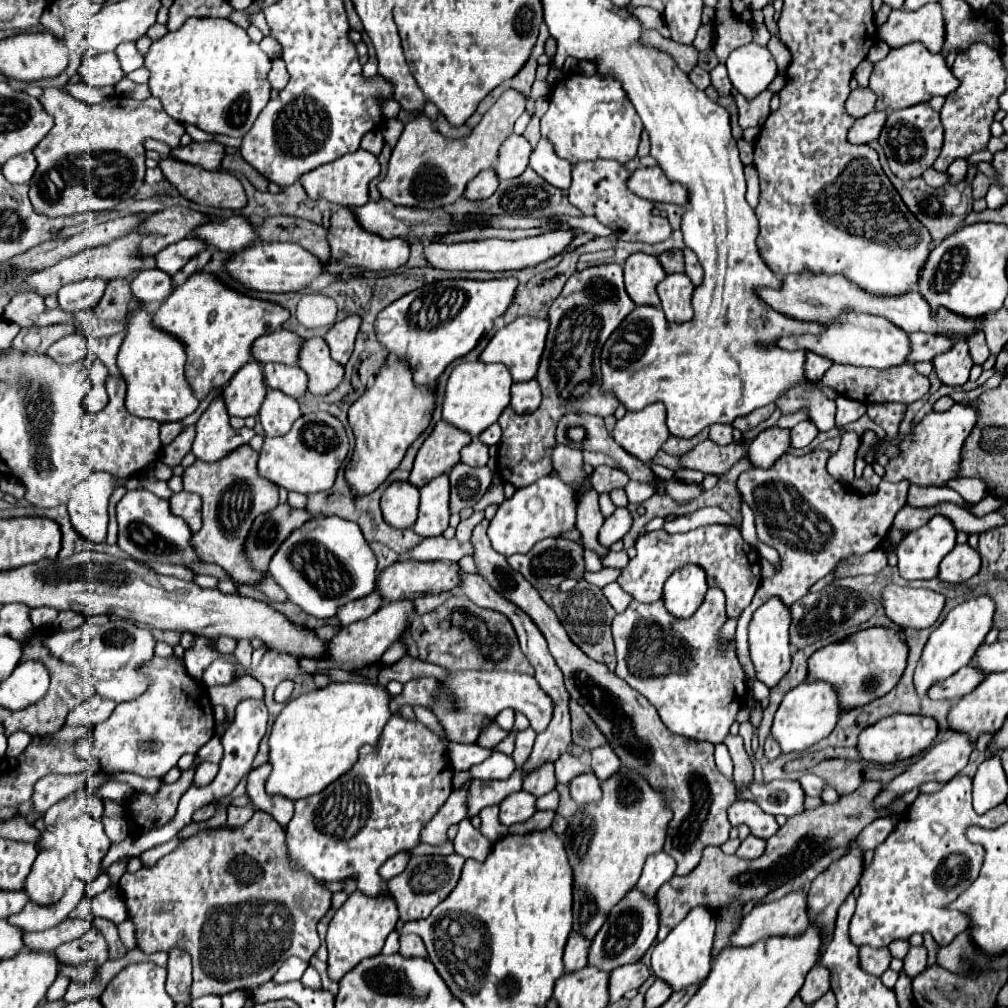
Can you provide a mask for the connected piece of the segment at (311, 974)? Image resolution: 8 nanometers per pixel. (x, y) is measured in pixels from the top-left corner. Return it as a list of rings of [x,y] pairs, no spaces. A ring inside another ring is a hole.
[[[307,967],[307,971],[301,977],[301,983],[307,987],[313,987],[313,989],[321,989],[321,978],[313,967]]]

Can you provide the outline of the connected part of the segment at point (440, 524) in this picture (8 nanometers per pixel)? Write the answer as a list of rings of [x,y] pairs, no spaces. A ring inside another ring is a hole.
[[[441,475],[421,487],[421,505],[413,531],[419,537],[437,537],[449,525],[449,477]]]

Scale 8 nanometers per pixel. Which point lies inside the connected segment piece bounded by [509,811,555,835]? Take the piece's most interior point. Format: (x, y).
(539, 821)

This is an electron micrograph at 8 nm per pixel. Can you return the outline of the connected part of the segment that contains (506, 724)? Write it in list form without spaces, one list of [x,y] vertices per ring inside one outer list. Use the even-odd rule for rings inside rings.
[[[513,709],[501,711],[501,713],[495,717],[495,721],[499,723],[499,727],[501,727],[501,729],[505,729],[505,731],[511,731],[511,727],[513,727],[513,719],[515,719]]]

